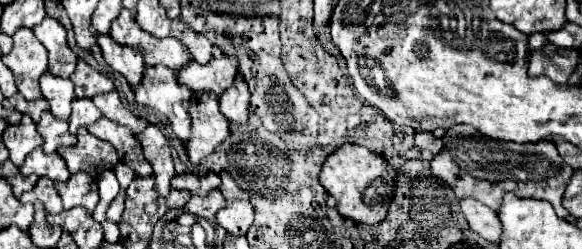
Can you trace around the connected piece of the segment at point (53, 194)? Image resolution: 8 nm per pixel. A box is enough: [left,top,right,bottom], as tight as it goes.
[20,178,64,214]

